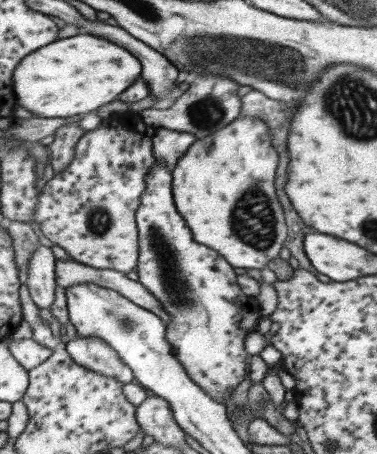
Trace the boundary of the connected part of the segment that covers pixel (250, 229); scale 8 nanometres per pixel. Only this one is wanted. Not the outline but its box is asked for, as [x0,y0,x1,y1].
[170,116,286,271]

